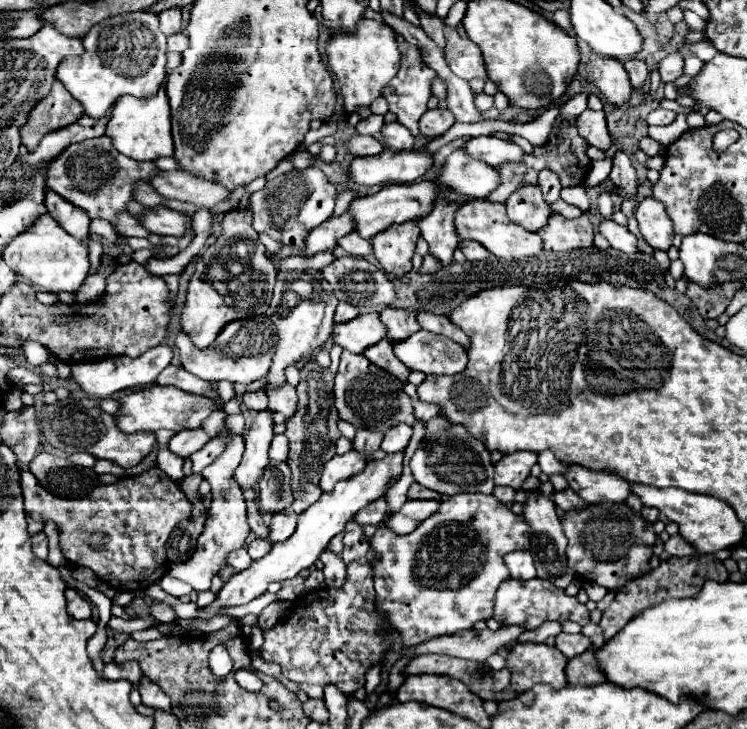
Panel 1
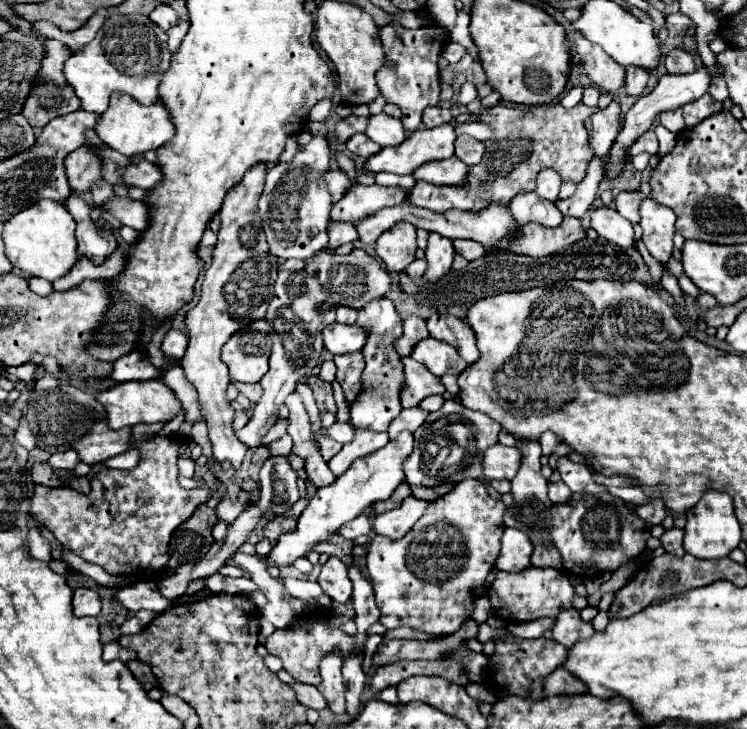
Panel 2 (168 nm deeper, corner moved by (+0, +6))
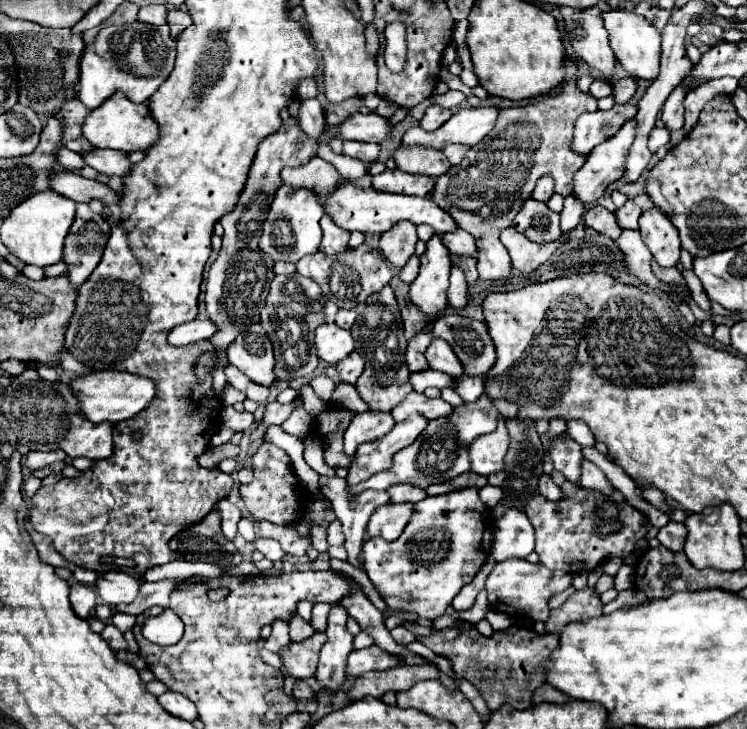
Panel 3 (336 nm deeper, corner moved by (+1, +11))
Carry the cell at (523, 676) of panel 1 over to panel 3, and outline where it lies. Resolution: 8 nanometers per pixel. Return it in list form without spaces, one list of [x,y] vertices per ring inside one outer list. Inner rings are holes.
[[[460,622],[458,626],[450,626],[446,630],[434,630],[430,636],[426,638],[418,638],[422,644],[426,644],[434,654],[444,656],[450,660],[452,670],[456,674],[456,678],[466,678],[468,682],[474,684],[474,688],[480,692],[480,696],[486,700],[488,708],[494,712],[498,710],[502,704],[510,704],[512,708],[530,708],[532,706],[532,692],[536,688],[540,688],[544,684],[544,662],[550,656],[552,650],[558,648],[558,636],[556,634],[536,634],[530,628],[524,626],[510,626],[508,630],[502,632],[494,632],[490,638],[478,636],[472,644],[470,644],[470,622]]]

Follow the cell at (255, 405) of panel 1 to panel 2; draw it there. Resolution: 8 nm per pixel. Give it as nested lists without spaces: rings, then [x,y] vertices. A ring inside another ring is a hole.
[[[235,383],[235,385],[237,385],[237,389],[239,389],[251,403],[257,403],[257,401],[261,399],[263,389],[261,389],[259,383],[253,383],[253,385],[249,385],[249,383]]]

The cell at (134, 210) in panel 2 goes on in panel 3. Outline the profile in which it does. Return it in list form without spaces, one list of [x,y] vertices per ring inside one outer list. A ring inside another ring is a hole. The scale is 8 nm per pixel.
[[[58,170],[50,176],[50,188],[58,194],[74,200],[74,202],[90,202],[92,198],[102,200],[102,204],[120,204],[120,196],[112,192],[108,186],[82,178],[80,174],[72,174],[68,170]]]

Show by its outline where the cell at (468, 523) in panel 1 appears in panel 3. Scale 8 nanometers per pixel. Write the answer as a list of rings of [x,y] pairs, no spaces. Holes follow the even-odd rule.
[[[464,488],[442,496],[428,496],[414,504],[412,518],[394,542],[368,538],[362,546],[362,564],[386,600],[390,612],[416,612],[420,618],[436,620],[446,614],[452,598],[472,582],[484,564],[492,544],[492,520],[476,488]]]

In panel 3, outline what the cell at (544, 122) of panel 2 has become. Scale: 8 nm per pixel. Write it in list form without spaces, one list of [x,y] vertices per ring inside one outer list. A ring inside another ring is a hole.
[[[572,78],[556,94],[548,94],[538,102],[540,116],[532,116],[532,104],[500,110],[492,132],[480,144],[468,150],[464,158],[464,170],[456,170],[454,166],[436,180],[436,192],[432,194],[432,200],[454,218],[458,228],[474,236],[478,248],[478,274],[482,280],[494,282],[510,276],[510,256],[500,244],[498,236],[500,230],[512,224],[514,216],[522,208],[522,202],[530,198],[540,176],[550,174],[556,182],[558,194],[568,196],[572,192],[572,178],[584,164],[584,156],[576,156],[572,152],[574,120],[580,114],[594,110],[598,110],[596,98],[592,94],[580,92],[576,88],[576,78]]]

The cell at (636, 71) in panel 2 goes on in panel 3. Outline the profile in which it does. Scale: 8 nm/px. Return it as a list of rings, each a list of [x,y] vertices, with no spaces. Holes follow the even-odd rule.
[[[622,78],[618,82],[614,82],[614,104],[626,104],[636,92],[636,80],[632,78]]]

